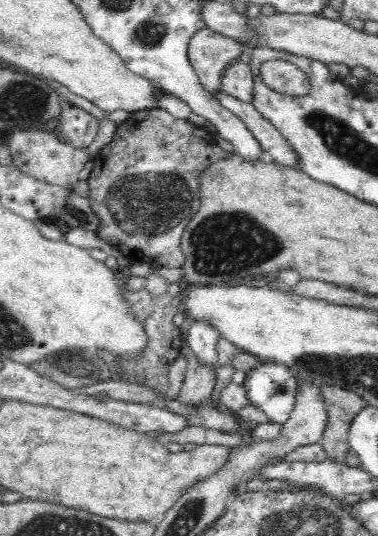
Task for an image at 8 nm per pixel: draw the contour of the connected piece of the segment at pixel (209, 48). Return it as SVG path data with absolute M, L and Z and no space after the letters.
M210 27L200 30L190 40L188 56L201 85L214 95L222 92L222 74L226 68L249 48L214 32Z

